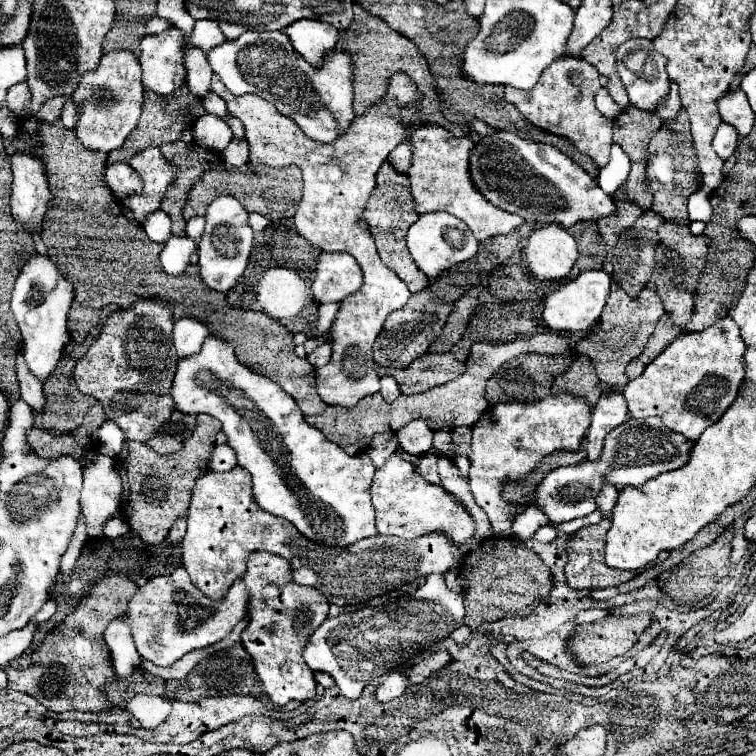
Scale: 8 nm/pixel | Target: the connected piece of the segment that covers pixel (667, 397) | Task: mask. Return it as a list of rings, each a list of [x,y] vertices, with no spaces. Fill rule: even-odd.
[[[725,316],[711,328],[691,332],[673,340],[645,370],[623,388],[633,418],[661,416],[665,426],[683,434],[687,440],[697,440],[701,432],[717,422],[731,406],[743,382],[743,352],[737,324]]]

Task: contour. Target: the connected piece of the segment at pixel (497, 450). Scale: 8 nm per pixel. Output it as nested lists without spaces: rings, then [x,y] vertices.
[[[567,390],[549,394],[537,402],[497,402],[489,406],[473,424],[471,438],[471,470],[469,484],[477,504],[487,512],[495,536],[509,536],[513,524],[513,510],[499,496],[505,480],[519,480],[537,466],[541,456],[555,450],[577,452],[593,418],[593,406],[583,396],[573,396]]]

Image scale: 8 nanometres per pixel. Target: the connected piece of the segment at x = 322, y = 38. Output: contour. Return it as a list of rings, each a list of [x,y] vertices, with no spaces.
[[[297,20],[283,32],[293,40],[293,48],[297,48],[305,60],[311,60],[311,64],[321,62],[321,58],[337,44],[339,38],[339,32],[331,24],[317,20]]]

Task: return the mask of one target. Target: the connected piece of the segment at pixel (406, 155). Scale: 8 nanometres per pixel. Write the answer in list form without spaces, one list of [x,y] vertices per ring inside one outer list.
[[[401,142],[387,158],[395,170],[399,172],[407,172],[409,170],[409,164],[411,164],[411,148],[407,142]]]

